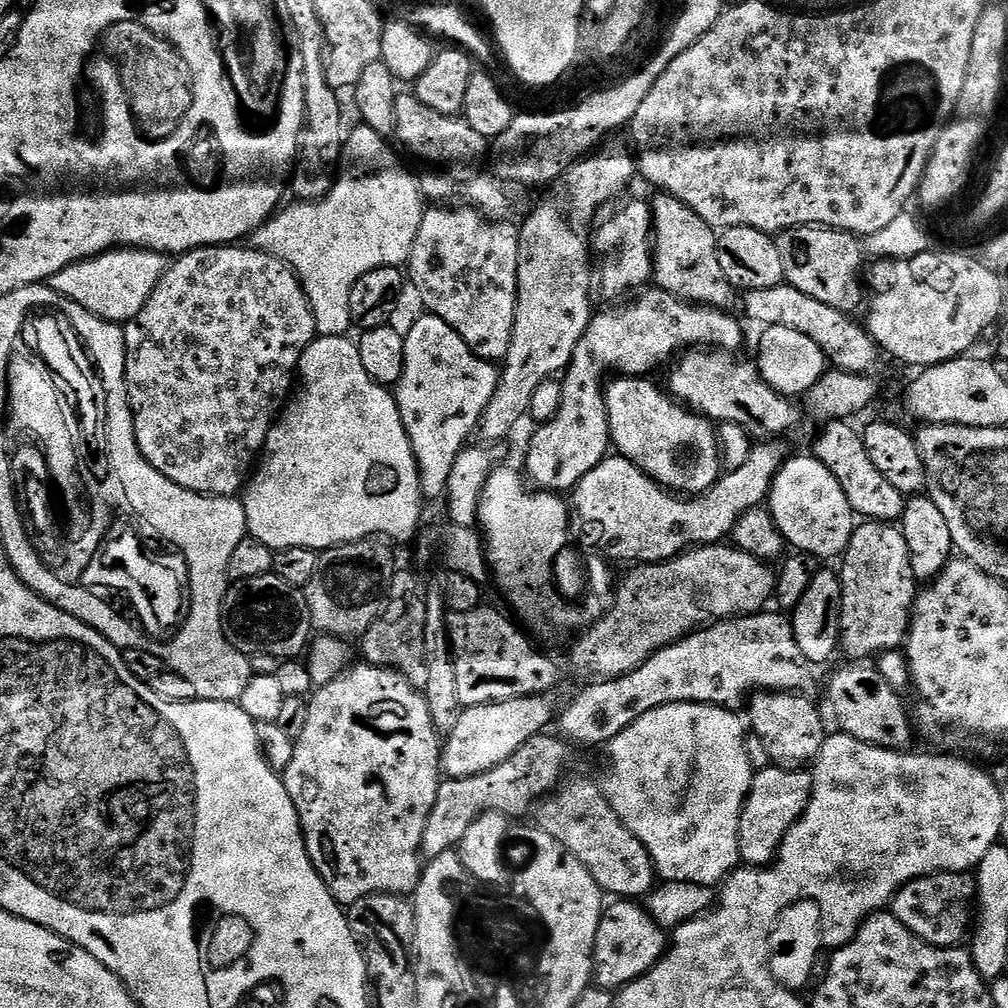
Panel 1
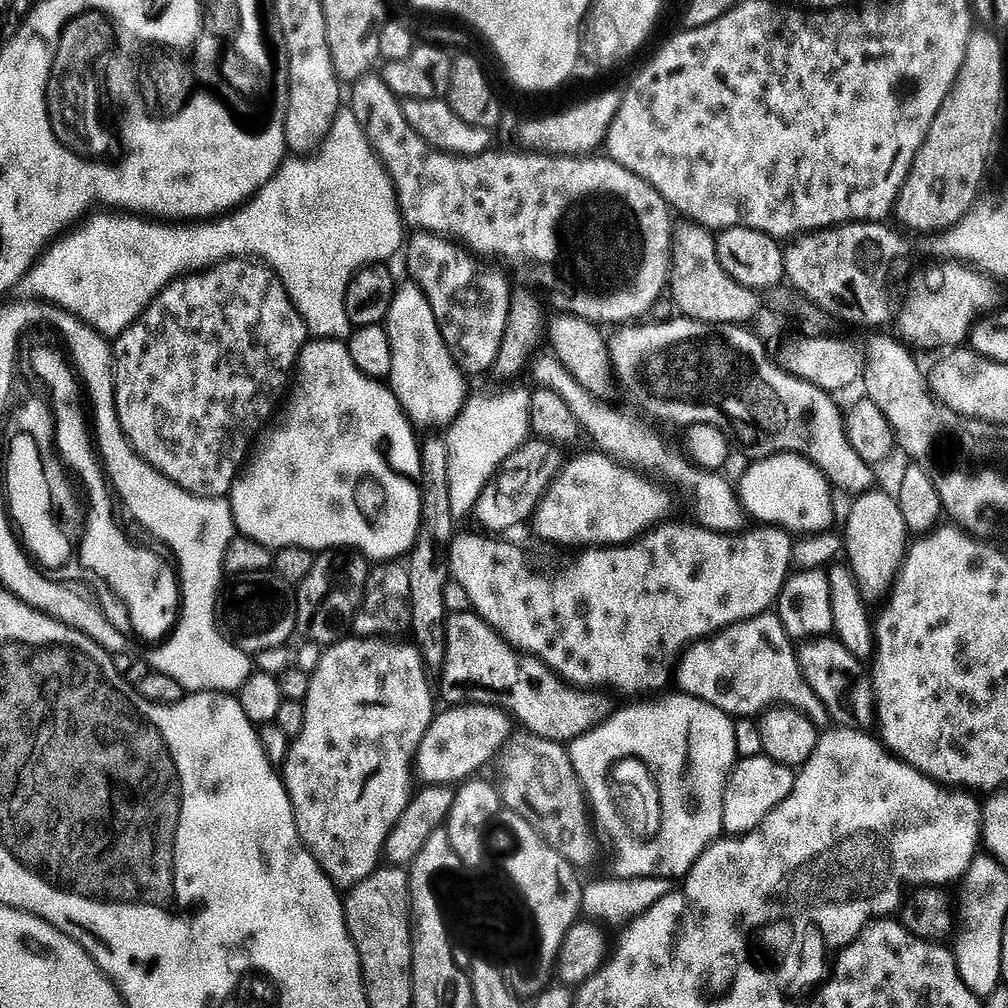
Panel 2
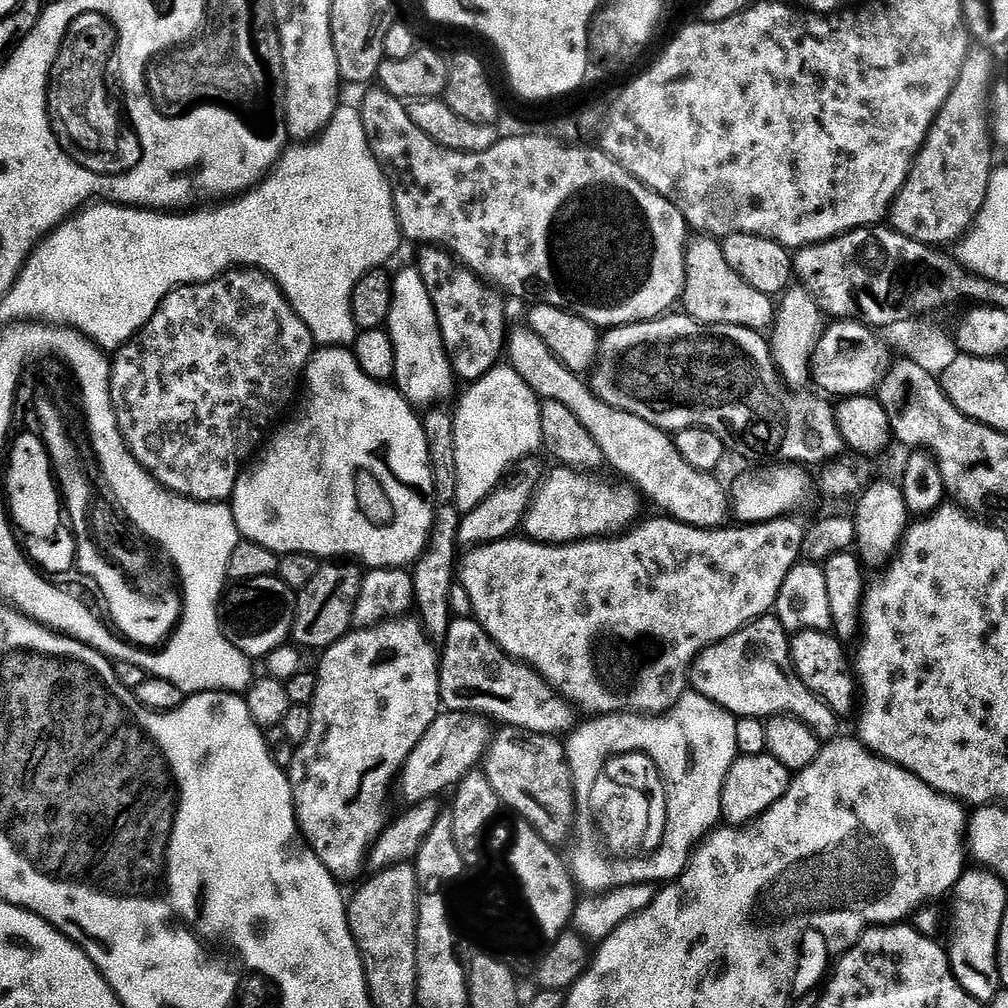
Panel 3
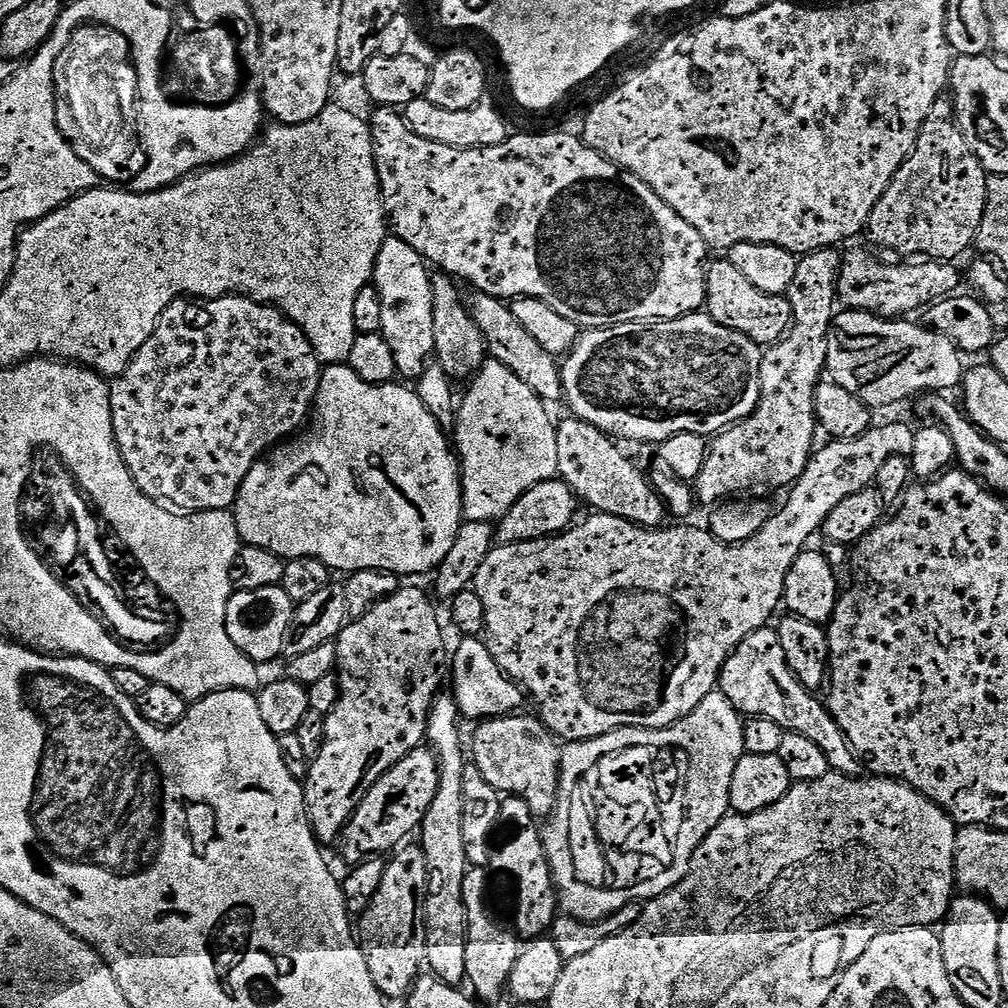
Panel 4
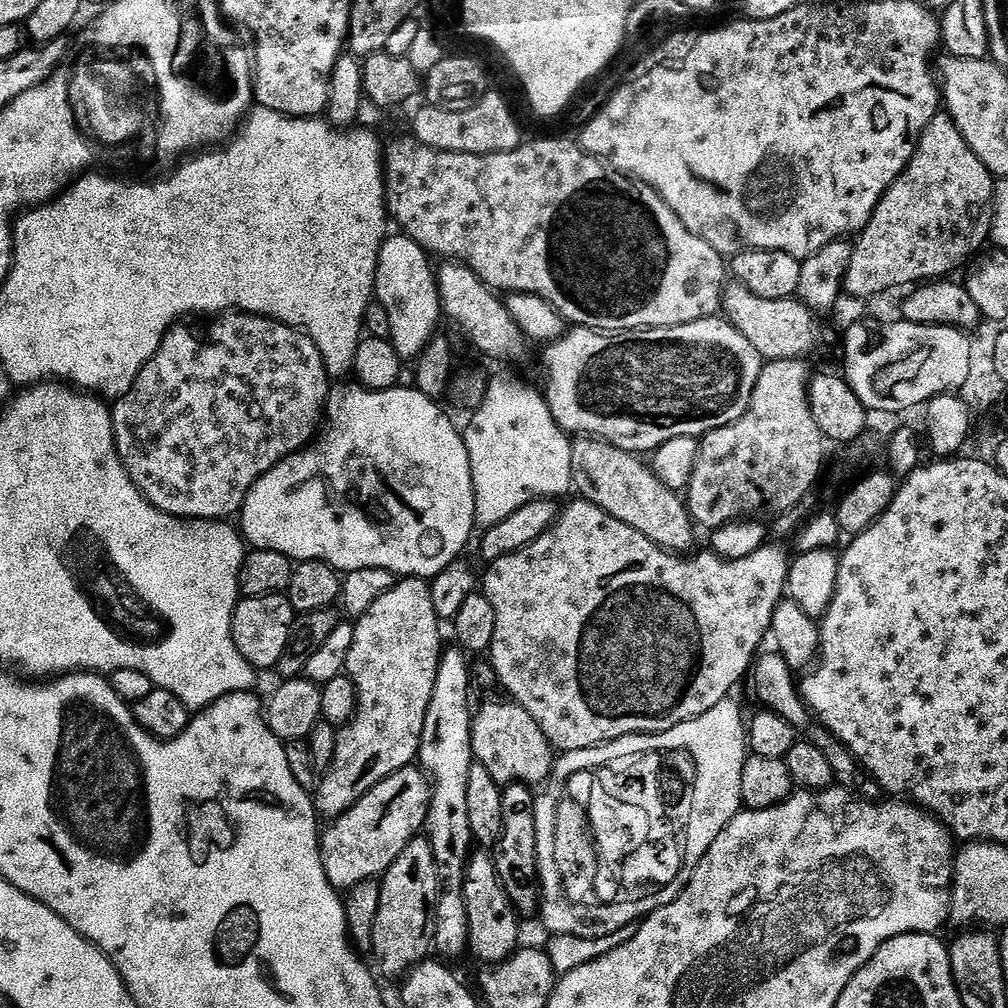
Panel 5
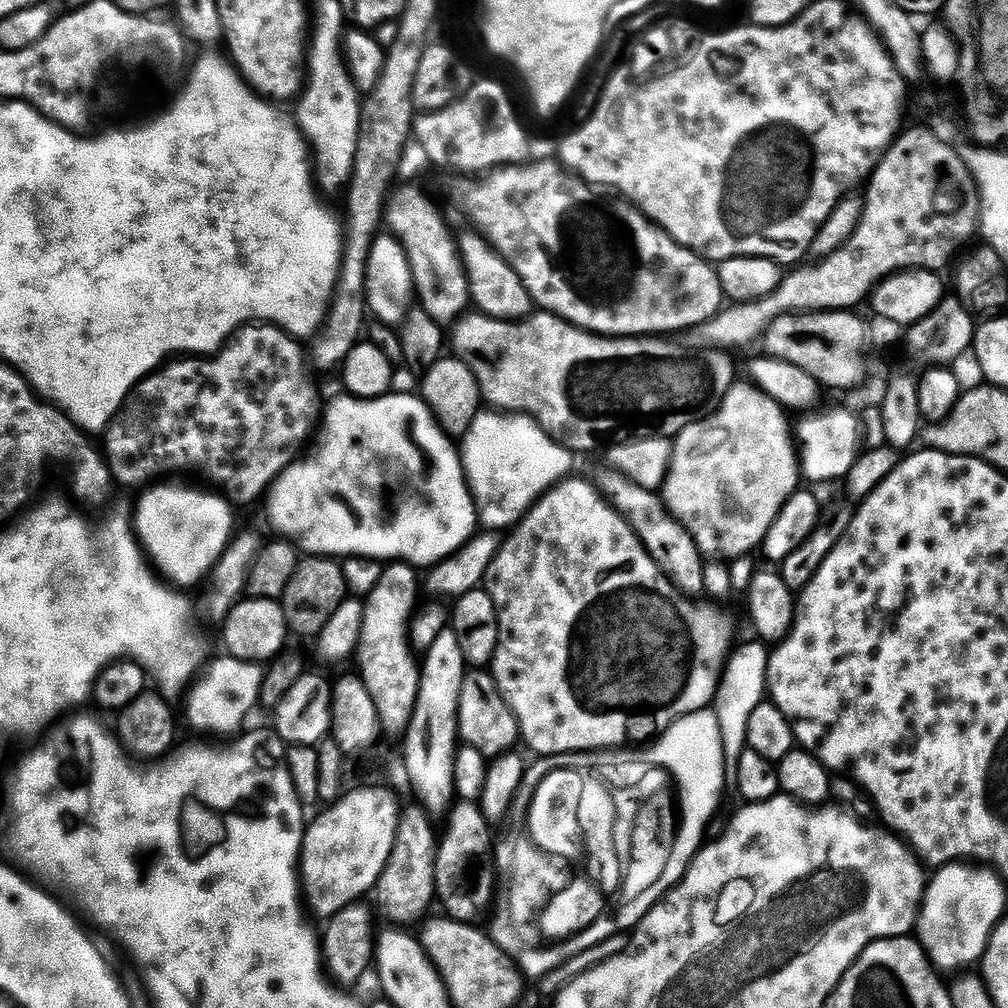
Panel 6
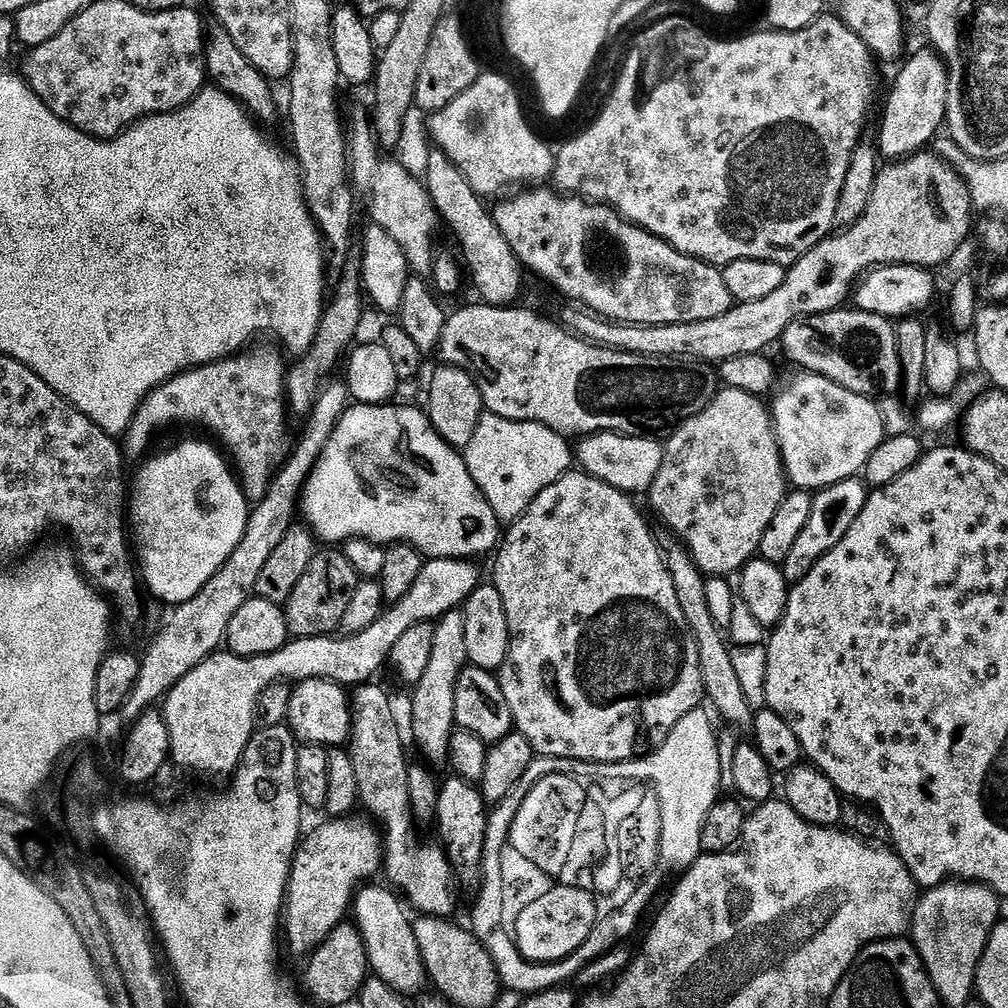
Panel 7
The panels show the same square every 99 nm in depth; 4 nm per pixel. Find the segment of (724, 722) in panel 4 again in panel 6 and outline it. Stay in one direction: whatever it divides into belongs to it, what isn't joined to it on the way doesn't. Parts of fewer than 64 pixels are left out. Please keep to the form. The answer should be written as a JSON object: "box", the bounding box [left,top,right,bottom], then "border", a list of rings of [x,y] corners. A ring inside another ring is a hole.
{"box":[651,711,726,881],"border":[[[715,711],[695,712],[674,722],[665,732],[660,733],[651,747],[652,760],[660,760],[661,764],[666,764],[667,771],[679,778],[680,784],[684,784],[684,805],[682,807],[684,807],[684,812],[688,812],[688,820],[682,820],[684,836],[680,836],[677,857],[674,858],[675,881],[679,881],[686,874],[686,870],[701,849],[696,844],[696,840],[702,844],[705,843],[708,819],[715,814],[716,807],[720,804],[720,795],[726,792],[724,743]]]}

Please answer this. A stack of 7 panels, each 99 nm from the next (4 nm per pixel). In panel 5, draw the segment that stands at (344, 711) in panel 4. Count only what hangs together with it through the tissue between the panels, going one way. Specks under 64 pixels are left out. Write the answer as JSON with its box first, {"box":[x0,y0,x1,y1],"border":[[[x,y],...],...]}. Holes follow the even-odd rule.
{"box":[314,578,442,818],"border":[[[400,578],[397,579],[395,586],[386,594],[382,594],[382,598],[378,598],[378,602],[374,602],[374,606],[370,606],[370,610],[365,616],[359,617],[354,624],[354,642],[350,646],[350,654],[348,655],[348,667],[346,675],[352,679],[356,687],[356,715],[353,716],[349,724],[345,724],[339,729],[336,738],[336,749],[334,750],[334,758],[332,765],[319,777],[318,783],[314,789],[314,803],[317,813],[321,817],[335,818],[340,816],[347,808],[352,808],[359,800],[367,794],[379,780],[384,780],[390,774],[397,772],[399,768],[409,767],[417,759],[420,751],[420,735],[422,734],[422,726],[426,718],[426,710],[430,706],[430,698],[434,694],[434,682],[438,674],[438,666],[440,665],[440,657],[442,655],[442,647],[440,648],[440,627],[441,621],[437,619],[433,603],[431,601],[431,590],[429,581],[424,578]]]}

